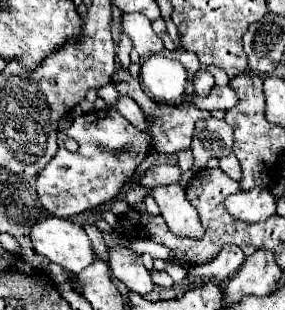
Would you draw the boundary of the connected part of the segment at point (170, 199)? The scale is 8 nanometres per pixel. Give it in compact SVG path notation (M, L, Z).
M180 184L154 188L150 194L160 206L160 214L166 220L170 232L174 232L176 236L186 236L186 238L196 238L196 240L204 236L204 228L198 220L198 212L186 200Z

